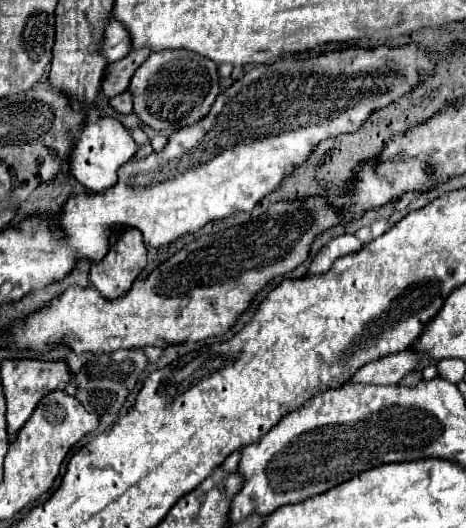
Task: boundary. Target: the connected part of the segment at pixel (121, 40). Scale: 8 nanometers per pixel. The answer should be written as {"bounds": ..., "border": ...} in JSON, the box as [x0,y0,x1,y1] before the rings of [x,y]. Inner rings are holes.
{"bounds":[100,21,130,63],"border":[[[112,21],[108,27],[106,27],[106,33],[104,33],[104,39],[102,39],[102,45],[100,45],[100,55],[108,61],[108,63],[114,63],[122,57],[126,57],[130,51],[130,37],[126,33],[126,29]]]}

